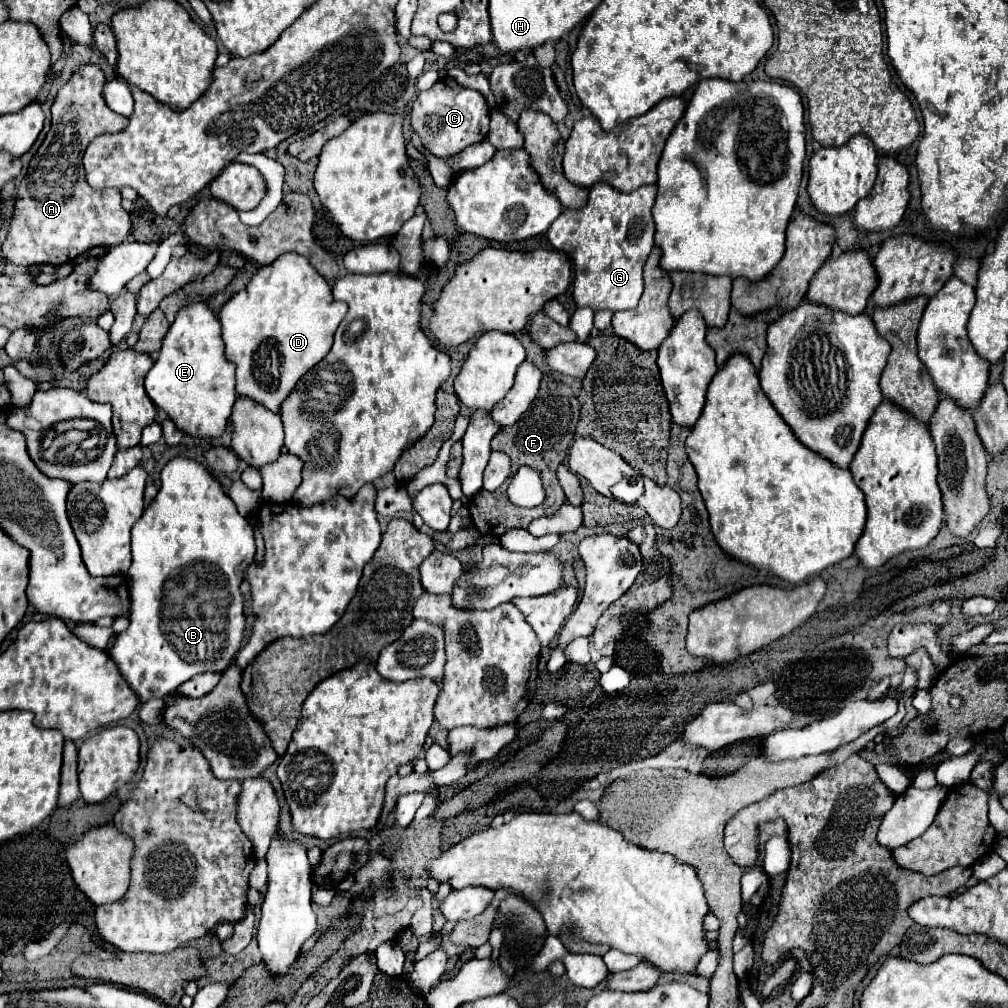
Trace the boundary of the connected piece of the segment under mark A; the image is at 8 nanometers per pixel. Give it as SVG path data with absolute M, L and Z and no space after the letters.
M84 64L74 68L70 80L58 90L56 100L52 104L52 128L46 134L42 146L32 156L28 174L20 182L16 190L16 206L14 216L10 222L8 236L2 244L2 254L6 260L18 266L32 266L32 264L52 264L62 266L84 254L94 246L116 246L120 244L130 232L130 214L122 208L120 190L92 190L86 182L86 174L82 168L82 154L86 146L100 134L116 134L126 128L128 118L112 112L104 98L102 86L106 78L100 66Z

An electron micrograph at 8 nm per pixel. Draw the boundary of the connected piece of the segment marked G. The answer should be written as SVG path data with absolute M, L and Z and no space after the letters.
M598 182L590 188L588 202L578 210L562 210L562 214L552 222L548 230L550 244L564 252L574 264L574 282L572 282L572 296L578 306L590 306L592 310L630 310L638 304L644 282L642 282L642 268L646 258L654 246L654 220L652 220L652 206L656 198L656 184L640 186L634 192L618 192L610 184Z

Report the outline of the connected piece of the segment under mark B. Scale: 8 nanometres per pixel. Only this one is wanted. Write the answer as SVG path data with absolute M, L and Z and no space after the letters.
M174 458L160 474L160 490L152 506L132 528L132 566L126 574L130 592L130 626L116 636L110 656L140 702L164 698L182 682L204 672L224 672L242 646L246 634L244 596L240 584L246 566L254 562L256 542L252 526L238 514L220 482L196 460Z

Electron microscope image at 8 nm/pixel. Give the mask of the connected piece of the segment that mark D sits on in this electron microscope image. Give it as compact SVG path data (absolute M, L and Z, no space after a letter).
M284 254L278 262L262 266L250 284L234 294L218 314L224 354L236 366L238 396L252 398L280 414L296 382L328 354L346 310L346 302L332 298L328 282L316 274L304 256Z

